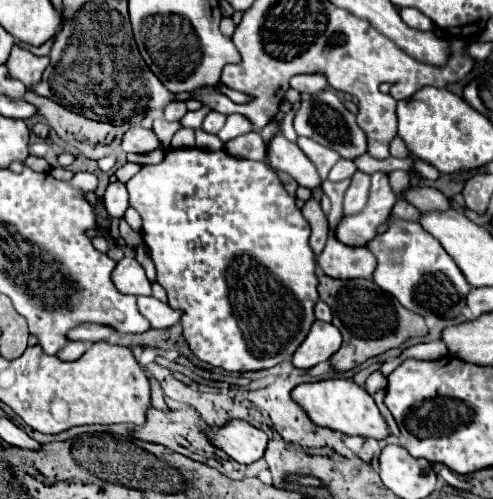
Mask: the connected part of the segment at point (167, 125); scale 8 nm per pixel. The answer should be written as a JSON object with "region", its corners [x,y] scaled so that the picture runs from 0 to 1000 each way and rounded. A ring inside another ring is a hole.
{"region":[[[314,240],[310,244],[310,265],[318,269],[331,301],[343,301],[347,297],[347,277],[351,277],[351,269],[363,257],[371,257],[367,244],[339,244],[339,240]]]}

